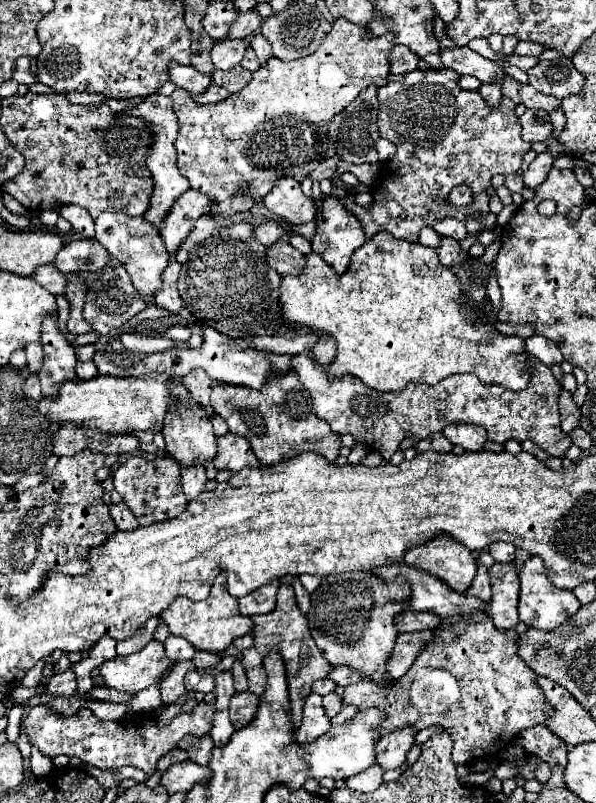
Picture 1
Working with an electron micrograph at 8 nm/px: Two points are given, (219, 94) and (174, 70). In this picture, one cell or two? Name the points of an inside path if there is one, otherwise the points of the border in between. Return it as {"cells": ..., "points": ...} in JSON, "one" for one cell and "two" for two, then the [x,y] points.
{"cells":"two","points":[[194,96],[199,96],[205,93],[205,91],[207,91],[209,85],[211,85],[212,82]]}

